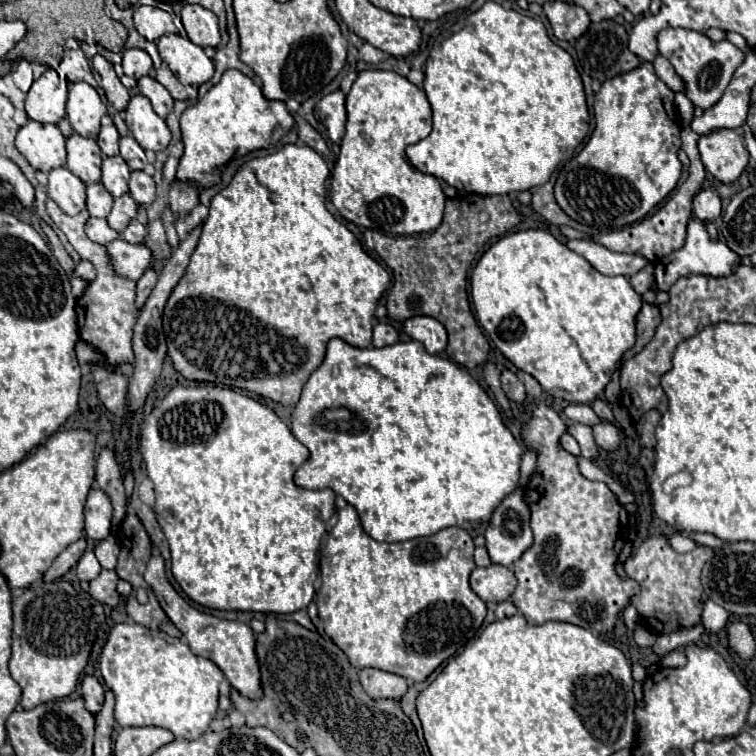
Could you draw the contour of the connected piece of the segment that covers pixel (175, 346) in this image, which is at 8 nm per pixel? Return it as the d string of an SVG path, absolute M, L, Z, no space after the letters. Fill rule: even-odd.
M287 145L271 155L245 161L233 175L231 183L211 199L209 217L203 221L201 237L189 259L189 267L185 269L185 275L181 277L177 287L173 289L173 293L165 305L165 313L163 313L163 331L165 331L167 347L169 347L167 353L173 359L175 369L183 377L253 391L257 395L269 397L281 405L295 405L301 397L301 389L307 383L309 375L321 365L329 339L339 337L339 339L351 343L353 347L369 347L371 345L373 311L383 294L390 288L391 276L375 259L371 259L363 251L357 237L343 223L339 223L333 217L333 213L327 209L327 205L325 205L327 177L329 177L329 167L317 151L313 151L307 145Z

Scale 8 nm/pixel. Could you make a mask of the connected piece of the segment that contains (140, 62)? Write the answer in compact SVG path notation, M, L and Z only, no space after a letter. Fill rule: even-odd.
M127 49L123 53L123 71L125 75L133 77L133 79L141 79L145 75L149 75L153 69L151 57L141 51L141 49Z

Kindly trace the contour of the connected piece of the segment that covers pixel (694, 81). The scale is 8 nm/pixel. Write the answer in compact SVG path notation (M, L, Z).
M673 27L661 29L657 35L657 45L659 45L659 53L663 57L667 57L671 61L671 65L675 67L675 71L685 79L687 97L699 109L709 109L721 99L735 69L745 59L745 53L741 49L737 49L733 43L729 43L727 39L713 43L705 33L687 31L681 27L679 29L673 29Z

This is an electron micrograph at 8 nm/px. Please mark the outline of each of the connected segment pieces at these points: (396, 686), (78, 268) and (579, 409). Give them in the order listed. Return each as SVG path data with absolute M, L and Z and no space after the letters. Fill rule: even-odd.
M361 669L359 681L361 681L365 693L377 701L379 699L401 701L401 697L407 693L407 685L405 685L403 677L381 671L381 669Z
M81 261L79 265L75 265L75 273L87 281L93 281L95 279L95 267L89 263L89 261Z
M569 405L565 407L565 417L569 421L575 421L575 423L583 423L583 425L589 425L593 427L593 423L601 423L601 419L593 413L591 405Z

